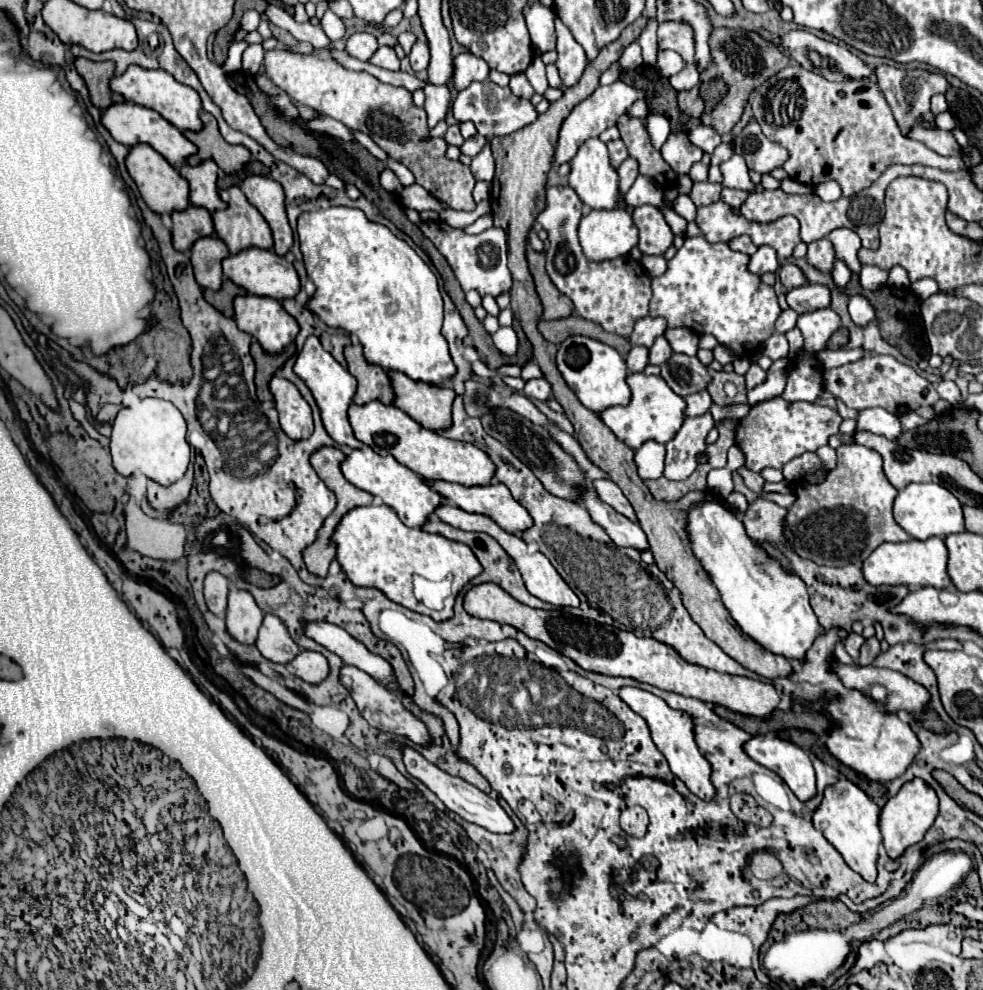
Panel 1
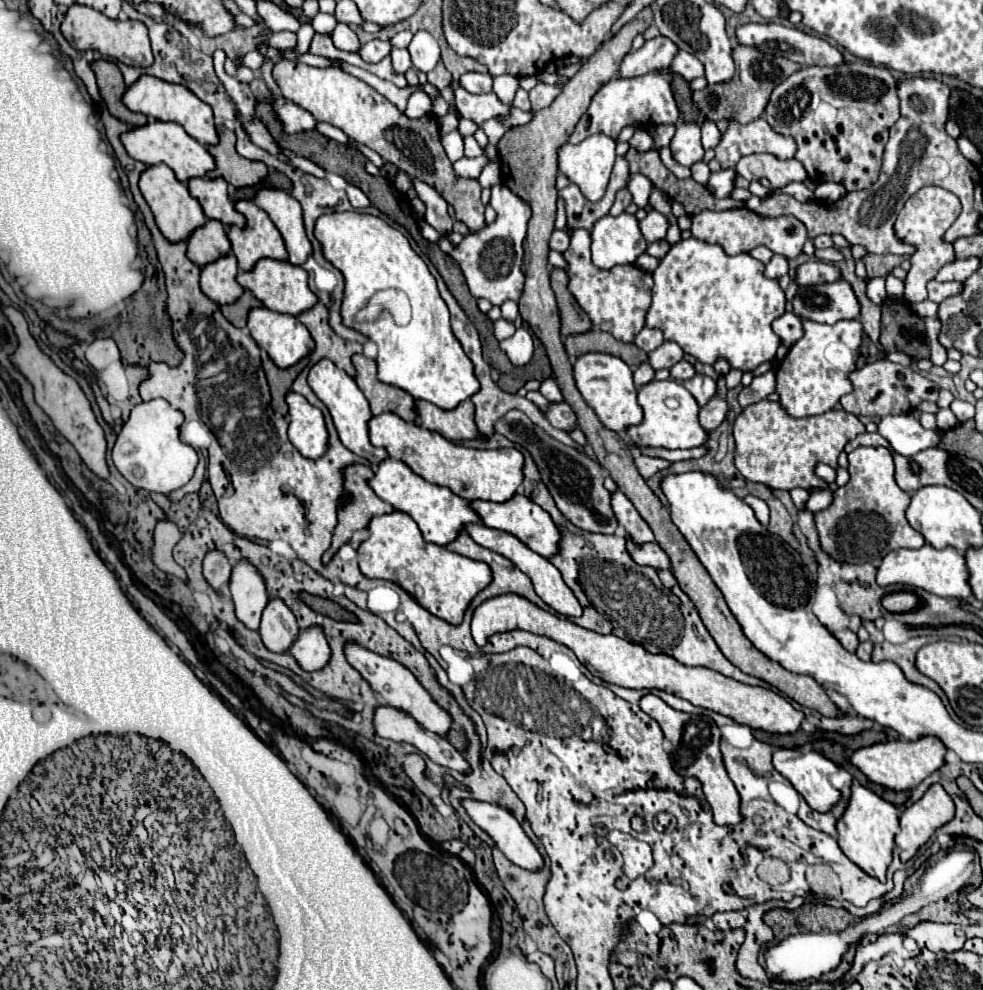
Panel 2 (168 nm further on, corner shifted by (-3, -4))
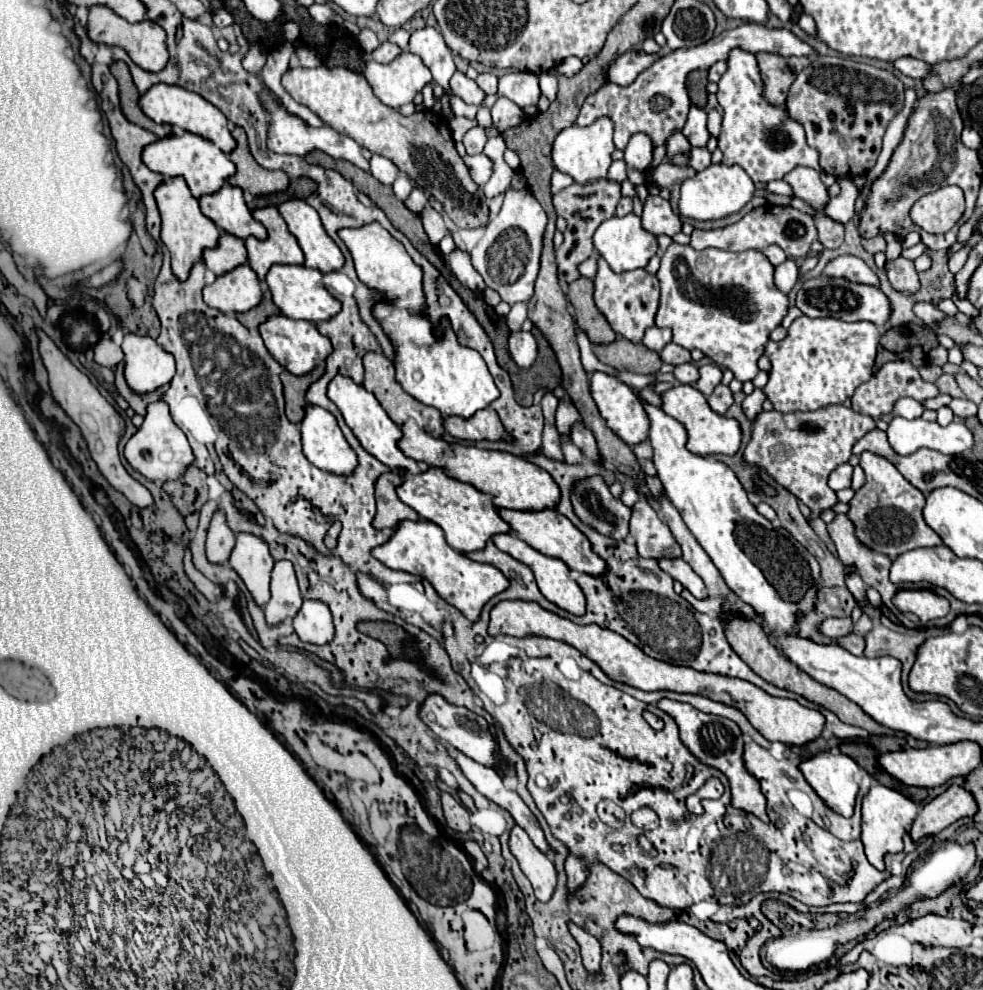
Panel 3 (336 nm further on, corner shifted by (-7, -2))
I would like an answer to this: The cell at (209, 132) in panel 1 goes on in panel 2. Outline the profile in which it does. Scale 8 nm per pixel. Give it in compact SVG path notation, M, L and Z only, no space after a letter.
M219 127L219 145L209 147L209 153L215 157L215 171L209 173L211 179L223 177L233 187L253 187L267 177L267 165L259 161L247 161L235 151L235 133Z

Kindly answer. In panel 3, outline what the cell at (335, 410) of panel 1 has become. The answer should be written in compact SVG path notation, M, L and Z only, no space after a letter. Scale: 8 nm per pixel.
M335 375L335 379L331 379L329 385L327 385L327 397L339 407L345 423L349 425L349 429L353 431L353 435L359 439L361 447L367 453L377 457L389 469L403 469L403 471L409 471L409 473L419 473L421 471L419 465L411 457L407 457L399 451L397 439L401 437L401 431L389 419L389 415L383 411L383 407L379 405L379 401L375 399L373 393L369 393L367 389L357 385L353 379L347 379L345 375Z

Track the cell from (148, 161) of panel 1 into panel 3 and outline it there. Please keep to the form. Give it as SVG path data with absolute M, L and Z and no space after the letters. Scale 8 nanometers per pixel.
M171 177L165 179L157 189L155 189L155 201L163 219L161 225L161 241L165 243L165 247L171 253L171 265L173 265L173 273L183 281L189 275L189 269L195 261L201 259L201 253L205 247L215 247L217 239L219 239L219 229L215 227L215 223L211 223L211 219L207 219L201 209L199 209L199 201L191 195L187 183L183 177Z

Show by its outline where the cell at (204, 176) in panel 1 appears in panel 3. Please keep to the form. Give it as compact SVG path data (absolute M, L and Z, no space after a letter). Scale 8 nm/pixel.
M223 185L215 195L203 195L199 199L203 215L207 215L221 231L233 233L239 239L245 239L249 235L257 239L265 239L267 231L265 227L253 219L251 211L247 209L243 201L243 191L233 185Z

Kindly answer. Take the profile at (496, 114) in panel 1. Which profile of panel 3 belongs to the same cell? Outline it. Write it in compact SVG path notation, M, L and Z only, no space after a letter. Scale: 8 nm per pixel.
M455 71L455 75L451 77L449 85L451 85L453 93L455 93L457 97L461 97L461 99L463 99L465 103L469 103L469 105L481 107L481 103L485 101L485 93L477 87L477 83L475 83L475 81L467 79L467 77L465 77L465 73Z

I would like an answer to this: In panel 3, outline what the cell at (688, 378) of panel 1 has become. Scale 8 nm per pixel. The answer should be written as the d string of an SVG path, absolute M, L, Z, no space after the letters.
M691 363L677 365L677 367L675 367L675 371L673 371L673 375L677 377L677 381L679 381L679 383L685 383L685 385L695 383L695 381L697 381L697 377L699 377L697 367L695 367L695 365L691 365Z

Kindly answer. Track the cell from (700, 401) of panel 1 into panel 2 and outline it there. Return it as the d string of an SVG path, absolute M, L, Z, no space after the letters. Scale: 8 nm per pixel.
M695 373L695 377L693 379L689 379L689 381L683 381L681 383L695 399L697 399L697 403L703 407L713 395L715 395L715 381L711 379L711 377L707 377L707 375L701 375L701 373Z

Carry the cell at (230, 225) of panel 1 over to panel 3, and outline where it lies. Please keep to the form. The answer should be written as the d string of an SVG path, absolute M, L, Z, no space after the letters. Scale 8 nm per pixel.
M263 207L255 209L253 217L263 223L267 229L267 239L259 241L255 237L245 239L245 247L249 253L249 265L257 273L259 281L265 279L267 271L275 263L289 263L289 265L301 265L303 263L303 251L297 243L297 239L289 233L287 223L279 215L275 207Z

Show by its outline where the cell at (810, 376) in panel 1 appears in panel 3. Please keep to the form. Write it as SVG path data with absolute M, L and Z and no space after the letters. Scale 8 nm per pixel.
M797 317L789 327L789 335L779 341L777 353L771 355L773 369L763 387L767 399L781 413L817 411L843 403L861 383L871 379L879 337L879 327L873 323L847 323L831 317Z

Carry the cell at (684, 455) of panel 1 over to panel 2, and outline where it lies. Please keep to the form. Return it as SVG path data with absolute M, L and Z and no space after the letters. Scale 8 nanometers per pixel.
M719 379L717 393L709 399L709 403L705 407L701 407L699 421L707 431L713 431L725 419L725 413L727 413L727 387L725 387L725 381Z

